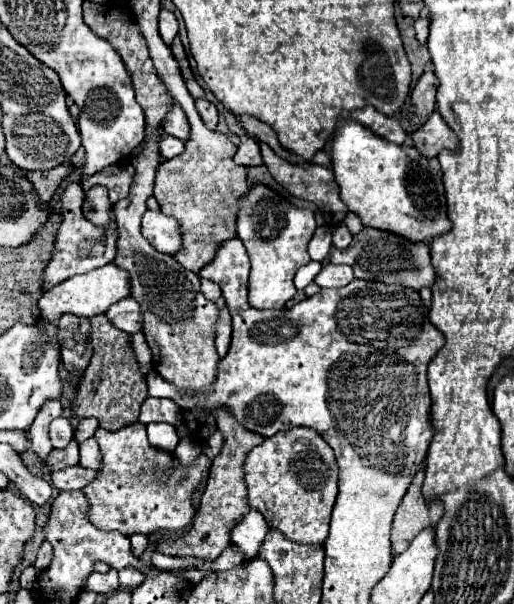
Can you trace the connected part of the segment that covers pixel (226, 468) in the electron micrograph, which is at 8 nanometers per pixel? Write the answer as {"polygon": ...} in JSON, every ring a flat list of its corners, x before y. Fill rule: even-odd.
{"polygon":[[227,407,223,409,213,409,211,415,215,415,217,419,217,427,221,429,223,437,225,437,225,445,223,451,213,459,213,465,209,469,209,478,207,479,207,489,203,493,203,499,199,505,199,511,195,513,193,525,189,529,189,533,177,541,161,541,157,545,157,551,165,553,165,555,195,555,195,557,203,557,203,559,217,559,219,553,231,543,229,539,229,529,231,529,231,521,235,521,235,517,239,517,239,513,247,511,247,491,243,485,243,457,245,453,259,445,259,441,263,441,261,435,247,431,229,411]]}

